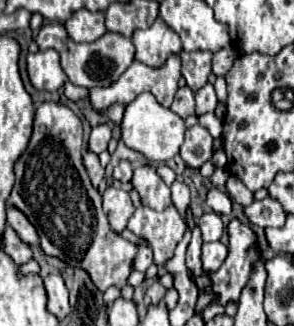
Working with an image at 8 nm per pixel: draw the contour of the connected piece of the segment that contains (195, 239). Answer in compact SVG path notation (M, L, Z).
M195 223L195 227L193 227L193 237L191 237L191 243L189 243L189 249L187 249L187 267L189 267L195 275L205 273L205 271L201 269L201 233L199 233L197 223Z

